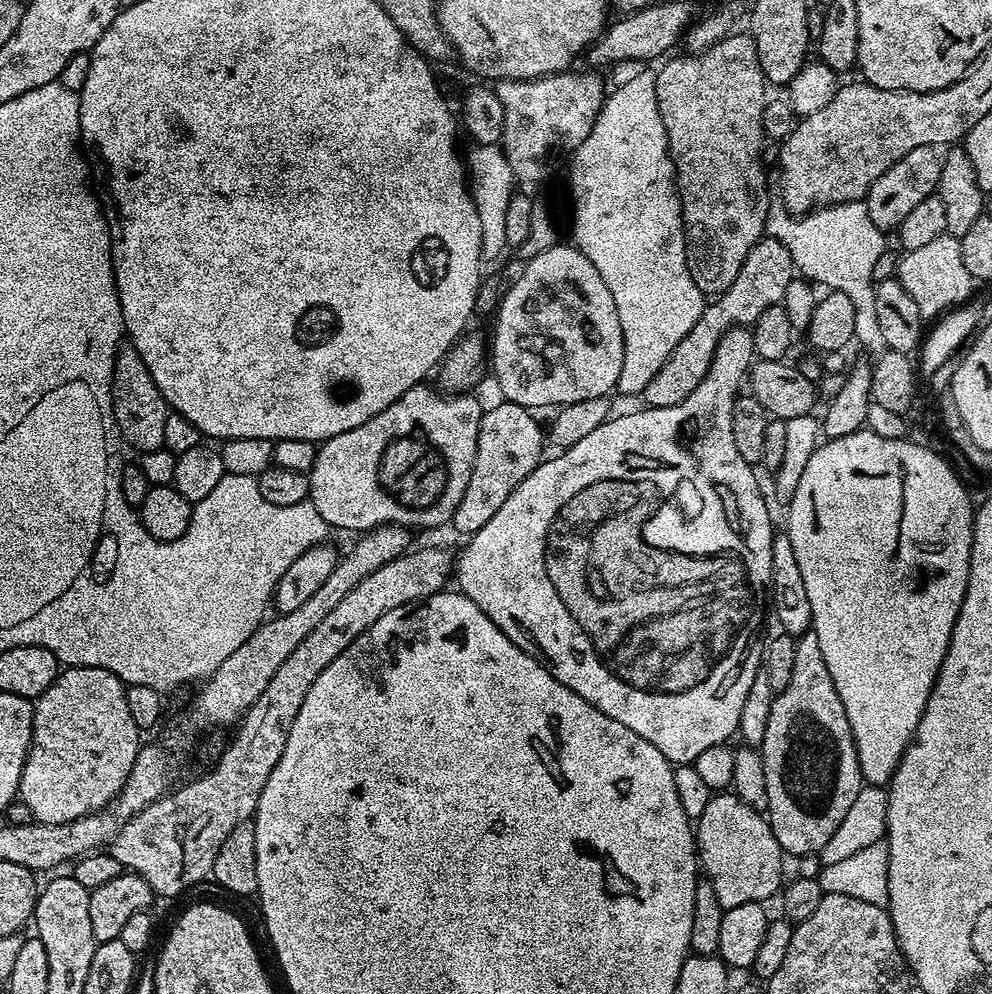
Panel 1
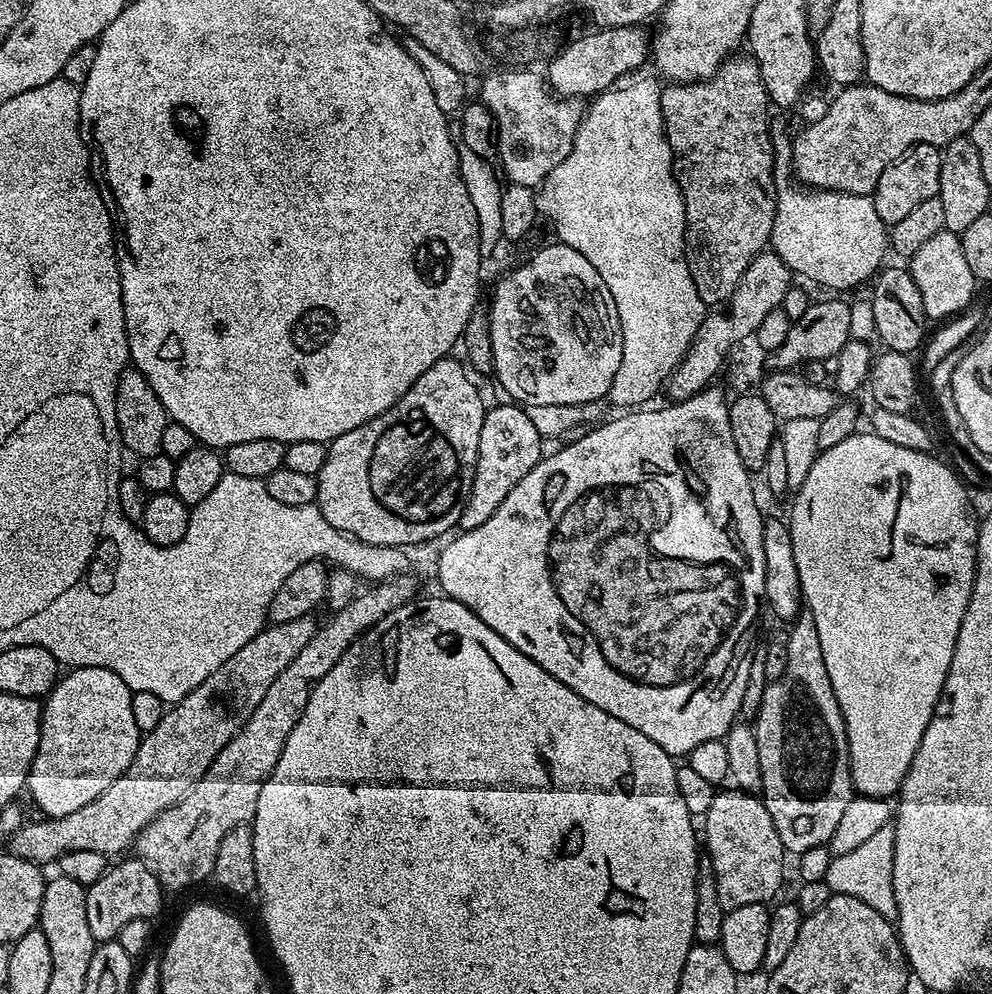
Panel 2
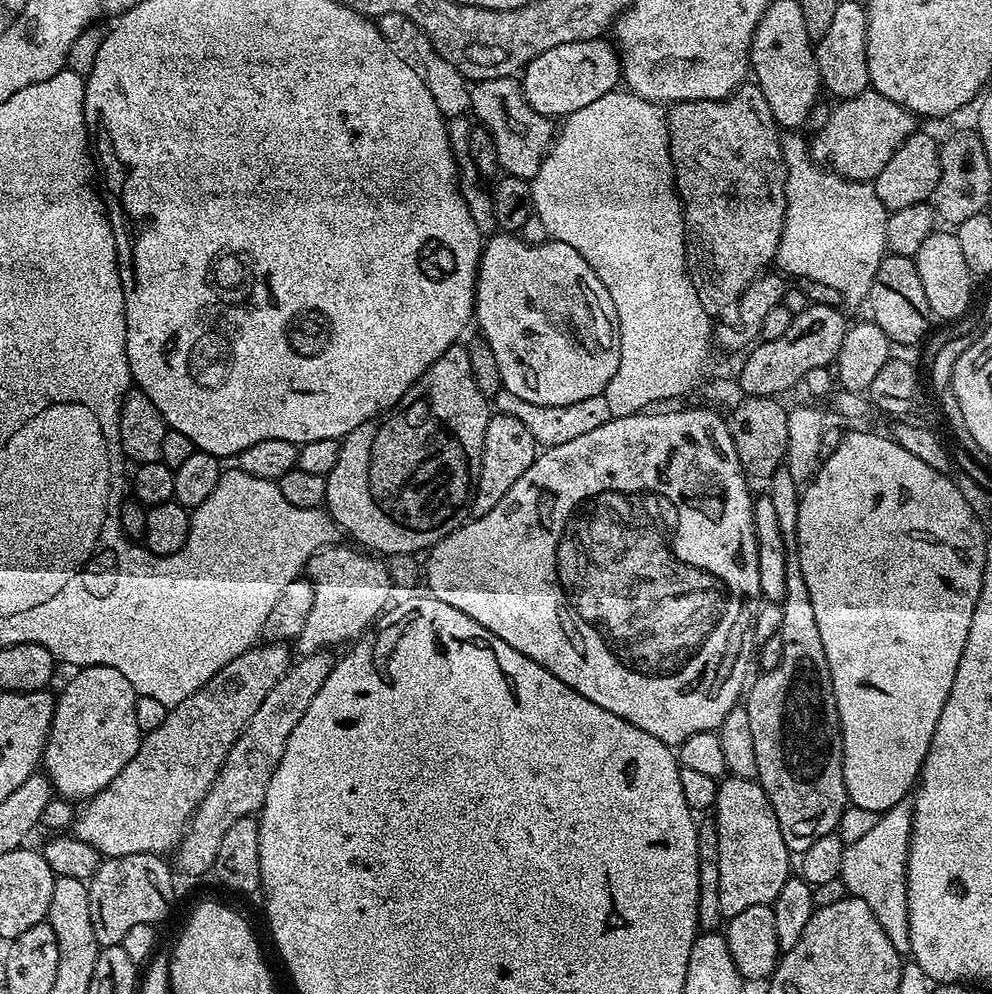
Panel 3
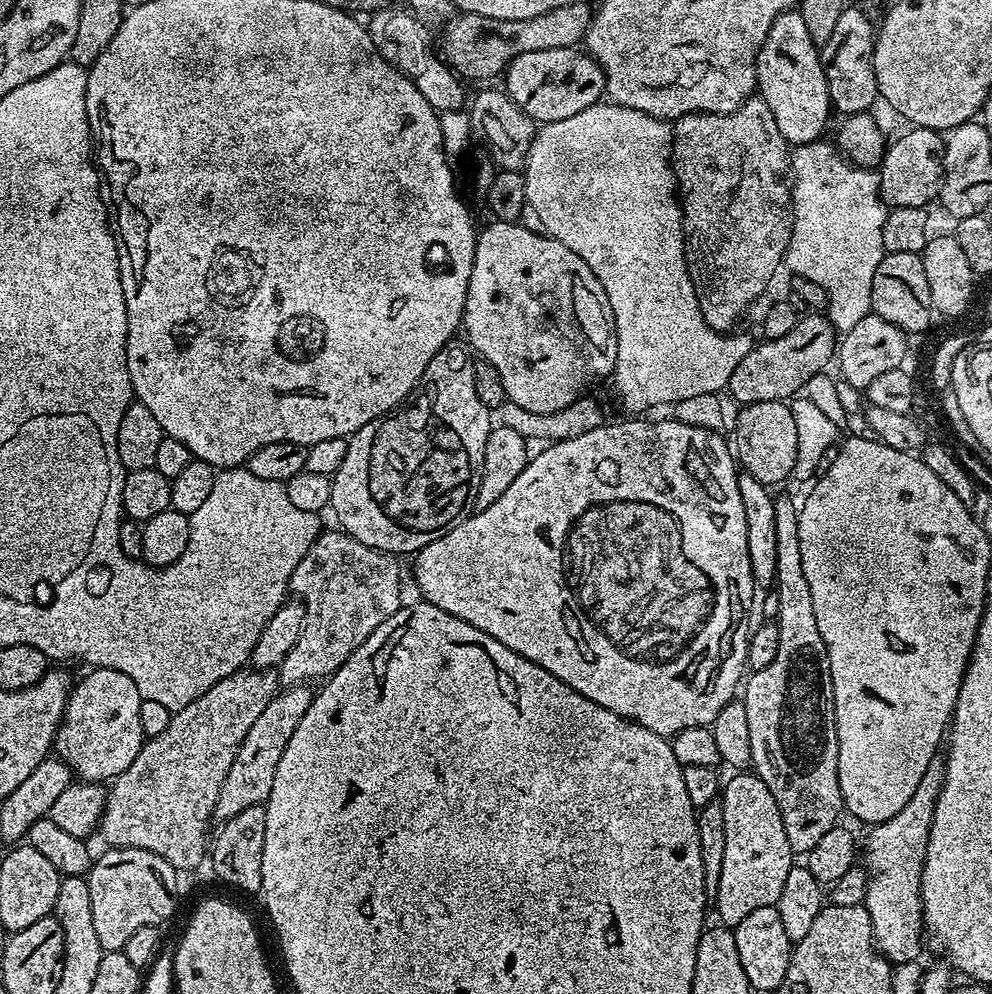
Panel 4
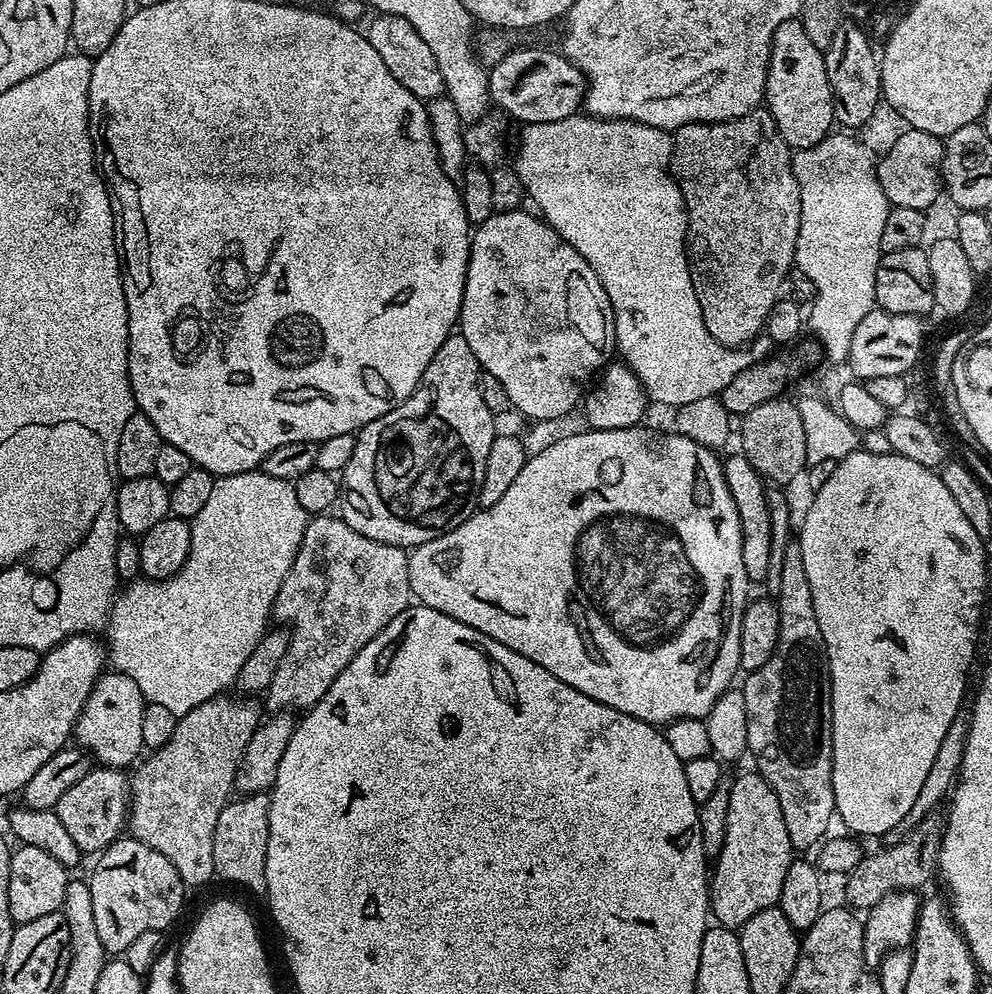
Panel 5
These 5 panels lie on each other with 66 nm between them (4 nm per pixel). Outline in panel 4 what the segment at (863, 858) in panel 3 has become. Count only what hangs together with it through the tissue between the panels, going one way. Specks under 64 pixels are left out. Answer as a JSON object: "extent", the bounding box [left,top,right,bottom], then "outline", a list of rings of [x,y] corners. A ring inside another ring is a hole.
{"extent":[862,753,945,965],"outline":[[[937,753],[930,758],[922,781],[902,810],[886,822],[873,825],[867,832],[862,860],[868,874],[864,906],[871,918],[872,939],[881,955],[893,965],[917,961],[922,950],[923,900],[920,894],[921,870],[924,868],[925,848],[937,796],[945,780],[945,755]]]}

